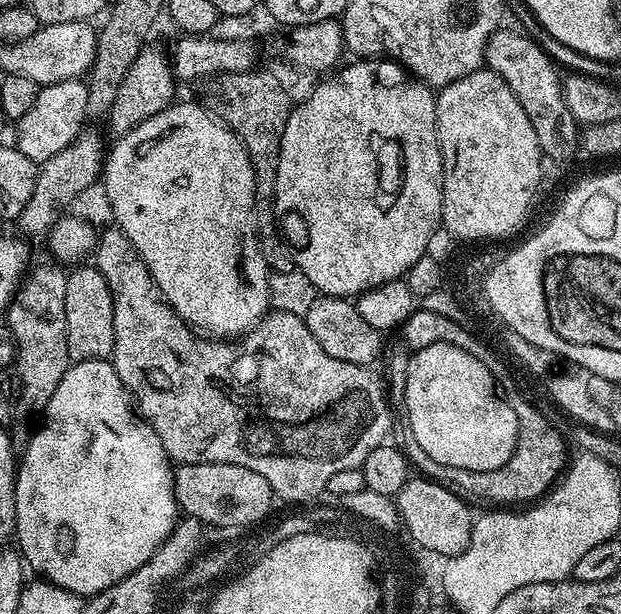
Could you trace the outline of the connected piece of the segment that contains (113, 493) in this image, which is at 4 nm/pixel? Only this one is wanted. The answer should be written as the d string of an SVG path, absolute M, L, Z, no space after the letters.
M77 360L66 370L66 374L62 374L62 382L58 382L58 390L54 390L54 398L50 398L50 402L44 407L42 413L42 419L44 419L44 425L33 434L28 440L28 445L24 448L24 456L19 457L18 467L16 470L16 530L14 533L15 543L20 543L18 547L19 555L22 557L23 563L27 565L29 569L32 568L43 579L47 580L50 584L57 584L59 588L65 588L70 590L74 595L81 598L91 598L97 596L102 590L106 590L110 586L114 586L122 578L126 578L134 570L138 570L138 566L145 564L149 558L154 554L154 550L158 550L158 546L162 546L162 542L167 538L173 528L178 523L178 509L176 506L176 495L174 494L174 482L172 481L172 473L174 471L173 465L168 459L166 450L162 446L162 442L158 442L158 434L154 434L152 427L143 420L139 411L134 407L134 397L129 392L128 387L122 382L122 378L118 378L116 373L116 367L112 365L108 360Z

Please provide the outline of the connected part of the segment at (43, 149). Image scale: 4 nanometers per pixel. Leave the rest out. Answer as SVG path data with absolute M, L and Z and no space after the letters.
M83 79L43 85L38 98L34 98L34 106L30 106L30 110L22 114L20 120L15 121L14 147L26 154L26 158L37 162L54 158L58 150L66 150L66 146L70 146L70 142L74 142L76 135L85 127L87 97L88 85Z

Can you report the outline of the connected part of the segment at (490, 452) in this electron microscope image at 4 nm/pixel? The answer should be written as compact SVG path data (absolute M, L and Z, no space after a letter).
M444 343L413 351L410 357L411 360L406 370L405 396L402 408L403 411L408 411L406 423L410 426L414 438L418 438L418 446L422 446L422 450L426 450L426 454L430 454L430 458L434 458L434 462L442 462L442 466L454 466L458 470L490 471L505 466L506 462L510 461L510 456L514 454L519 422L518 418L515 417L514 410L502 399L490 370L482 362L474 358L473 354L468 354L466 350L458 349L457 346Z

